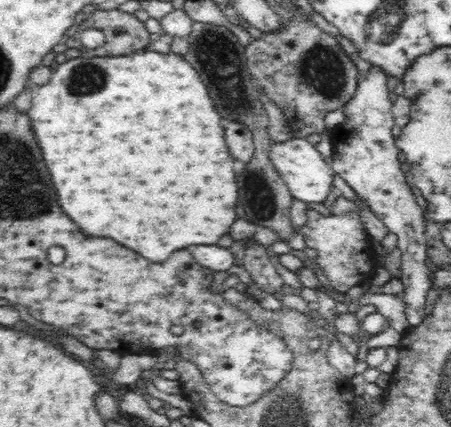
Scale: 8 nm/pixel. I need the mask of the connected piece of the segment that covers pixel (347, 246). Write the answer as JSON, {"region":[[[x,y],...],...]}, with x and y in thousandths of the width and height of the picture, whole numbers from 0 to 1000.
{"region":[[[754,459],[732,492],[734,501],[721,506],[683,489],[681,518],[667,529],[667,548],[676,576],[701,588],[701,618],[718,635],[732,670],[747,684],[765,686],[780,670],[820,663],[838,625],[838,609],[829,607],[829,597],[838,595],[840,581],[838,571],[820,564],[823,555],[798,518],[787,473]]]}

